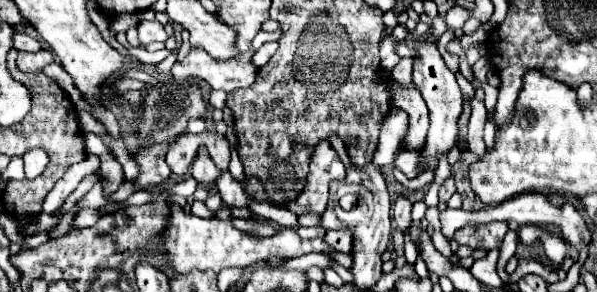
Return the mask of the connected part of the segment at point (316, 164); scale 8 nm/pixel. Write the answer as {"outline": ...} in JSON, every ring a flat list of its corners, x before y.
{"outline":[[328,140,318,142,316,150,312,152,312,158,310,158,310,170,308,170,306,186,304,186,302,194,296,200,284,204,284,208,294,212,296,216,300,216,304,210,322,214,326,210,326,202,328,202,328,184,334,178,342,180,344,176,346,176,344,164,338,160,330,142]]}

